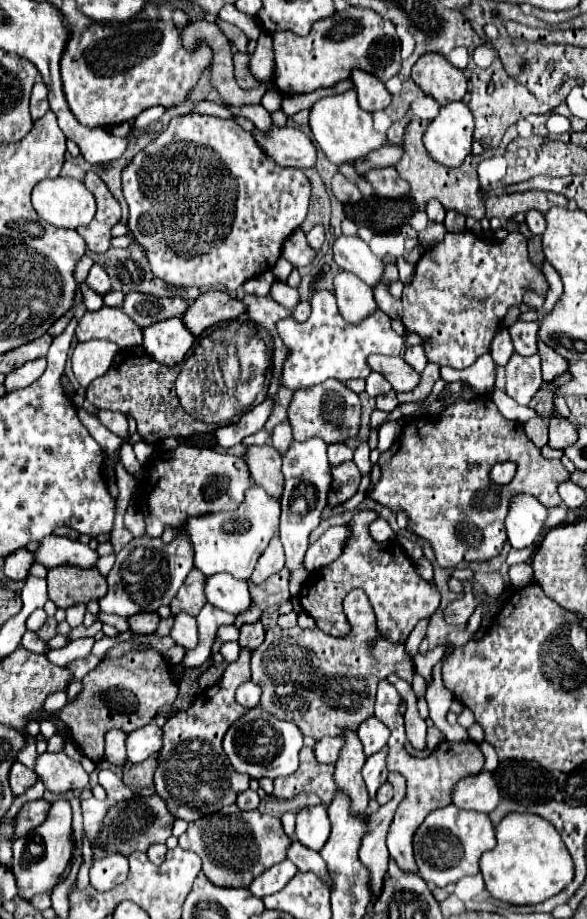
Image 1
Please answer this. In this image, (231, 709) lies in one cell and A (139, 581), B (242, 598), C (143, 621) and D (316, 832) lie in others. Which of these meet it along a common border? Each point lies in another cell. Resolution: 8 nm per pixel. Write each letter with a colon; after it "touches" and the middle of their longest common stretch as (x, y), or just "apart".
A: apart
B: apart
C: apart
D: apart

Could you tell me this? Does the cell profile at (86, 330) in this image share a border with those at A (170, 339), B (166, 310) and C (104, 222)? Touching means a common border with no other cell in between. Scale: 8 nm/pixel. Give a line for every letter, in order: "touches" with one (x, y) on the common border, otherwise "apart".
A: touches (142, 336)
B: touches (131, 318)
C: apart

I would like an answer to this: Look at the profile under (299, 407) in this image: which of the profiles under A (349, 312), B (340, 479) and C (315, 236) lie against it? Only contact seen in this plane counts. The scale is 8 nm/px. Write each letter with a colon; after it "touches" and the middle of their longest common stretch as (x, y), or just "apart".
A: apart
B: apart
C: apart

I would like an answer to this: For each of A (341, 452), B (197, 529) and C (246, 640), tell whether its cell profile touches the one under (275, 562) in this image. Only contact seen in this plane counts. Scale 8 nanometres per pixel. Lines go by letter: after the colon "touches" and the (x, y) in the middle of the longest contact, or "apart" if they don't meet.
A: apart
B: touches (260, 555)
C: apart

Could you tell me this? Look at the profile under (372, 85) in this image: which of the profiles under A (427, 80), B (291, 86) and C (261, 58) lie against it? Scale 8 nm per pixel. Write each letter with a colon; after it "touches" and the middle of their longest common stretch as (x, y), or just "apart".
A: apart
B: touches (368, 72)
C: apart

